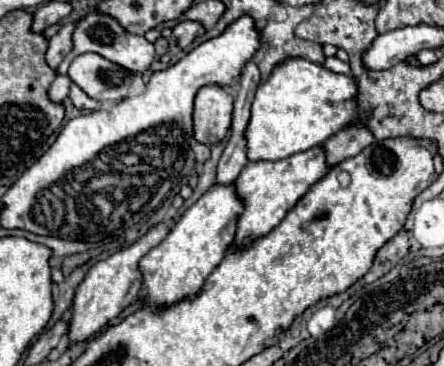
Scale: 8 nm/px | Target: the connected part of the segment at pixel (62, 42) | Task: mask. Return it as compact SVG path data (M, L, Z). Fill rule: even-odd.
M73 23L63 25L63 27L57 31L57 35L53 35L53 37L49 39L49 49L47 49L47 65L49 65L49 67L57 69L57 67L61 65L63 57L71 51L71 47L73 47L73 41L71 41L73 27L75 27Z

